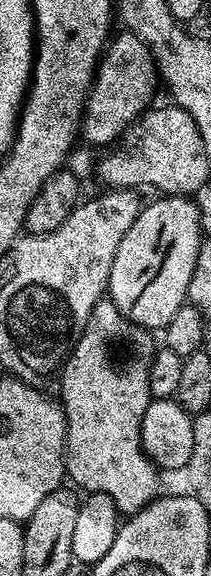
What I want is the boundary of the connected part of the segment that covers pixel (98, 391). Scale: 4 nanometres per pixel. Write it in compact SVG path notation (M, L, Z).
M102 299L90 311L90 319L59 374L58 397L66 423L64 472L67 480L72 480L77 490L110 495L117 510L124 515L142 511L161 492L161 474L155 462L144 453L140 438L143 416L154 400L150 391L150 367L158 341L152 337L155 336L149 330L126 319L111 299Z

